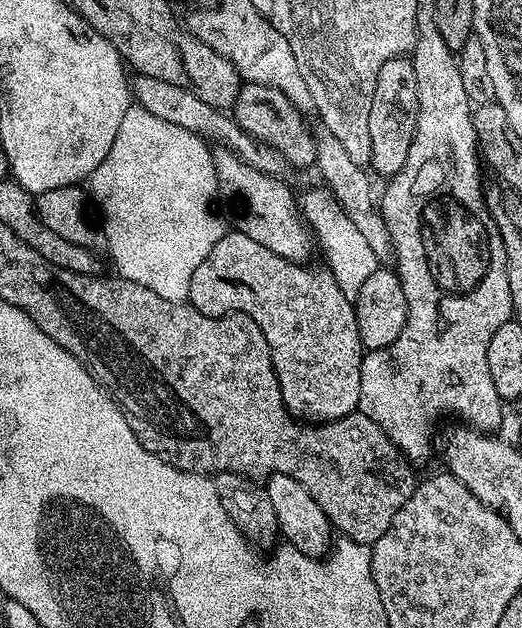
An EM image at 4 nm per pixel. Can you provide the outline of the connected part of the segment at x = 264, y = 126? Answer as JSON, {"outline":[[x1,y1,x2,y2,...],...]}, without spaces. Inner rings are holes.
{"outline":[[242,83,237,100,232,106,231,116,247,134,273,147,293,168,316,165,316,135,305,121,304,111,294,105,287,94,281,93,271,85]]}

